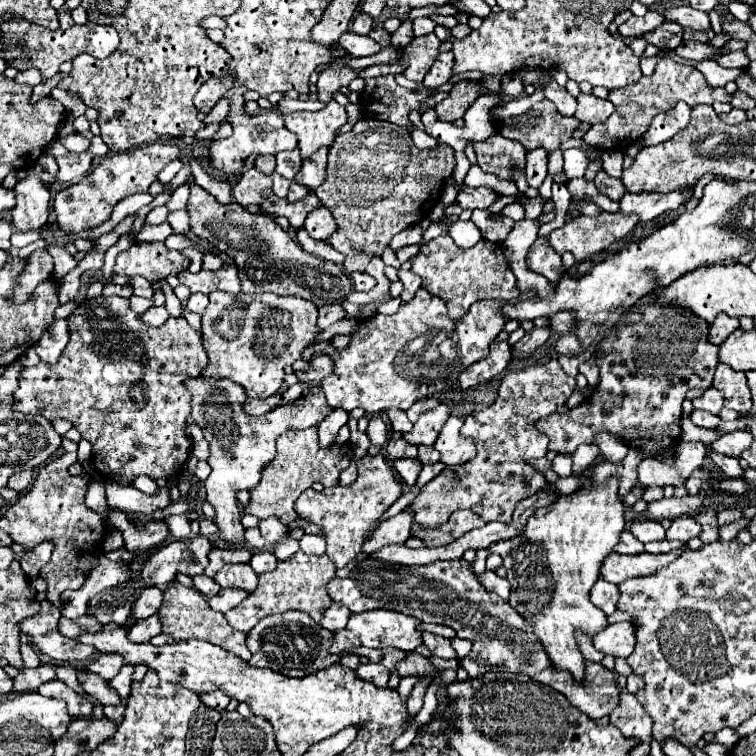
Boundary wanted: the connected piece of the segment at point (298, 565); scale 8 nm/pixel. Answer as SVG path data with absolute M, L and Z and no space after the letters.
M299 550L289 560L279 560L279 564L273 572L261 574L257 592L247 596L237 608L229 610L225 614L225 618L229 620L229 624L233 628L237 628L241 632L249 632L259 620L263 620L269 614L281 614L287 610L305 612L319 622L323 612L333 602L327 592L327 582L331 582L333 578L335 578L335 566L325 554L323 556L307 556L305 552Z

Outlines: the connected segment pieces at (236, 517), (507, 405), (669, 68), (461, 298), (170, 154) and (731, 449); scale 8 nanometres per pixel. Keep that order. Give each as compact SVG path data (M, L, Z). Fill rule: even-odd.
M195 376L193 380L185 380L185 388L191 394L191 416L195 424L203 430L205 440L211 446L209 466L213 468L209 478L205 480L207 502L215 508L215 522L219 526L219 538L223 546L239 546L243 540L241 526L241 510L237 502L239 490L251 490L259 484L261 472L265 466L277 456L277 438L287 430L303 430L319 424L333 408L327 404L321 388L313 388L305 396L275 408L263 416L249 416L243 406L247 400L245 388L241 384L233 384L233 380L213 380Z
M557 358L542 366L529 366L525 370L505 374L501 382L501 392L505 394L499 394L499 398L485 410L467 416L461 428L465 438L475 440L477 456L461 466L447 466L439 476L419 490L415 500L405 508L405 512L413 514L413 524L425 528L439 526L461 508L473 510L485 522L499 520L503 524L511 524L511 514L521 500L537 492L549 492L555 496L555 490L551 490L545 476L529 464L529 458L543 458L547 454L549 442L545 434L537 432L535 422L566 404L575 387L575 378L561 370ZM545 384L551 384L551 389L545 391Z
M665 58L657 64L657 68L651 76L643 76L637 84L633 84L629 88L611 90L609 100L615 104L615 112L603 124L593 124L591 130L583 136L583 140L589 146L599 148L599 150L623 150L623 148L627 148L629 144L639 140L649 130L649 124L651 124L655 114L673 108L677 100L685 100L689 106L693 106L693 104L713 104L715 100L729 102L731 96L721 88L711 88L705 82L705 76L697 68L677 64L669 58Z
M439 236L421 246L419 254L411 258L413 272L423 278L423 288L447 304L447 316L451 320L461 320L469 306L479 300L505 300L517 298L515 276L503 254L503 246L487 238L481 238L473 248L459 248L451 236Z
M147 144L127 152L119 152L103 158L81 182L57 192L53 208L57 214L57 224L63 232L83 232L95 228L109 220L115 204L129 194L143 194L157 180L159 170L175 158L175 146L171 144Z
M749 430L743 432L729 432L725 436L721 436L717 442L713 442L709 448L727 456L735 456L739 458L743 450L747 450L753 444L753 436Z

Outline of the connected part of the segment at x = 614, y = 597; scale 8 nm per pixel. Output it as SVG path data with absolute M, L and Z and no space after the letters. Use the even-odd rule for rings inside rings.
M599 578L595 582L595 586L591 588L591 600L607 616L611 616L615 612L615 604L619 600L619 588L617 588L617 584L611 584L611 582L605 582L605 578Z

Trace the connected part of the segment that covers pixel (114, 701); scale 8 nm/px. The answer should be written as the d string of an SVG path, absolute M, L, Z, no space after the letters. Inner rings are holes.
M79 670L77 672L77 678L81 680L81 686L87 694L91 694L93 698L97 698L103 706L111 704L111 706L117 706L119 704L119 694L109 686L109 682L101 680L97 674L89 674L89 672L83 672Z

